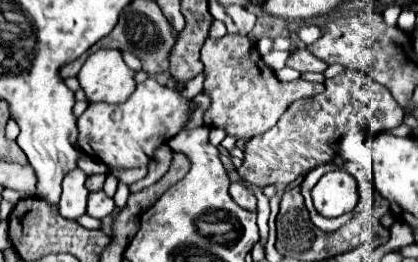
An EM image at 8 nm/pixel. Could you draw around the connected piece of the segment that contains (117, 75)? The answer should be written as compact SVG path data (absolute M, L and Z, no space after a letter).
M100 49L92 53L78 73L78 81L90 103L122 103L134 93L134 71L124 63L118 49Z

